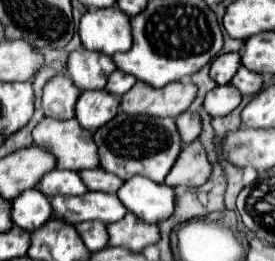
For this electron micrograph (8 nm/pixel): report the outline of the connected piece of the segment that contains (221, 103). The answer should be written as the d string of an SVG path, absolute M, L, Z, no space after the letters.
M223 85L223 87L211 89L205 95L203 109L211 117L223 117L223 115L229 115L239 103L241 103L241 93L233 85Z

